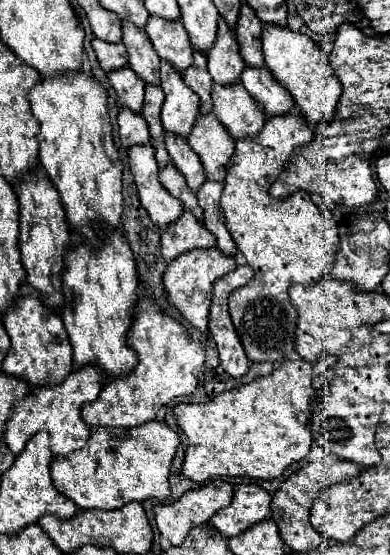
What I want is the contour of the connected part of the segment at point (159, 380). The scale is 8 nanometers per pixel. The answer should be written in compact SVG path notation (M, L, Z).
M142 296L138 302L134 324L128 332L130 346L138 352L138 366L126 380L104 384L98 400L82 408L82 418L88 426L120 426L134 428L156 420L156 412L178 396L192 396L198 390L198 376L204 370L204 350L192 342L186 328L168 318L154 300Z

